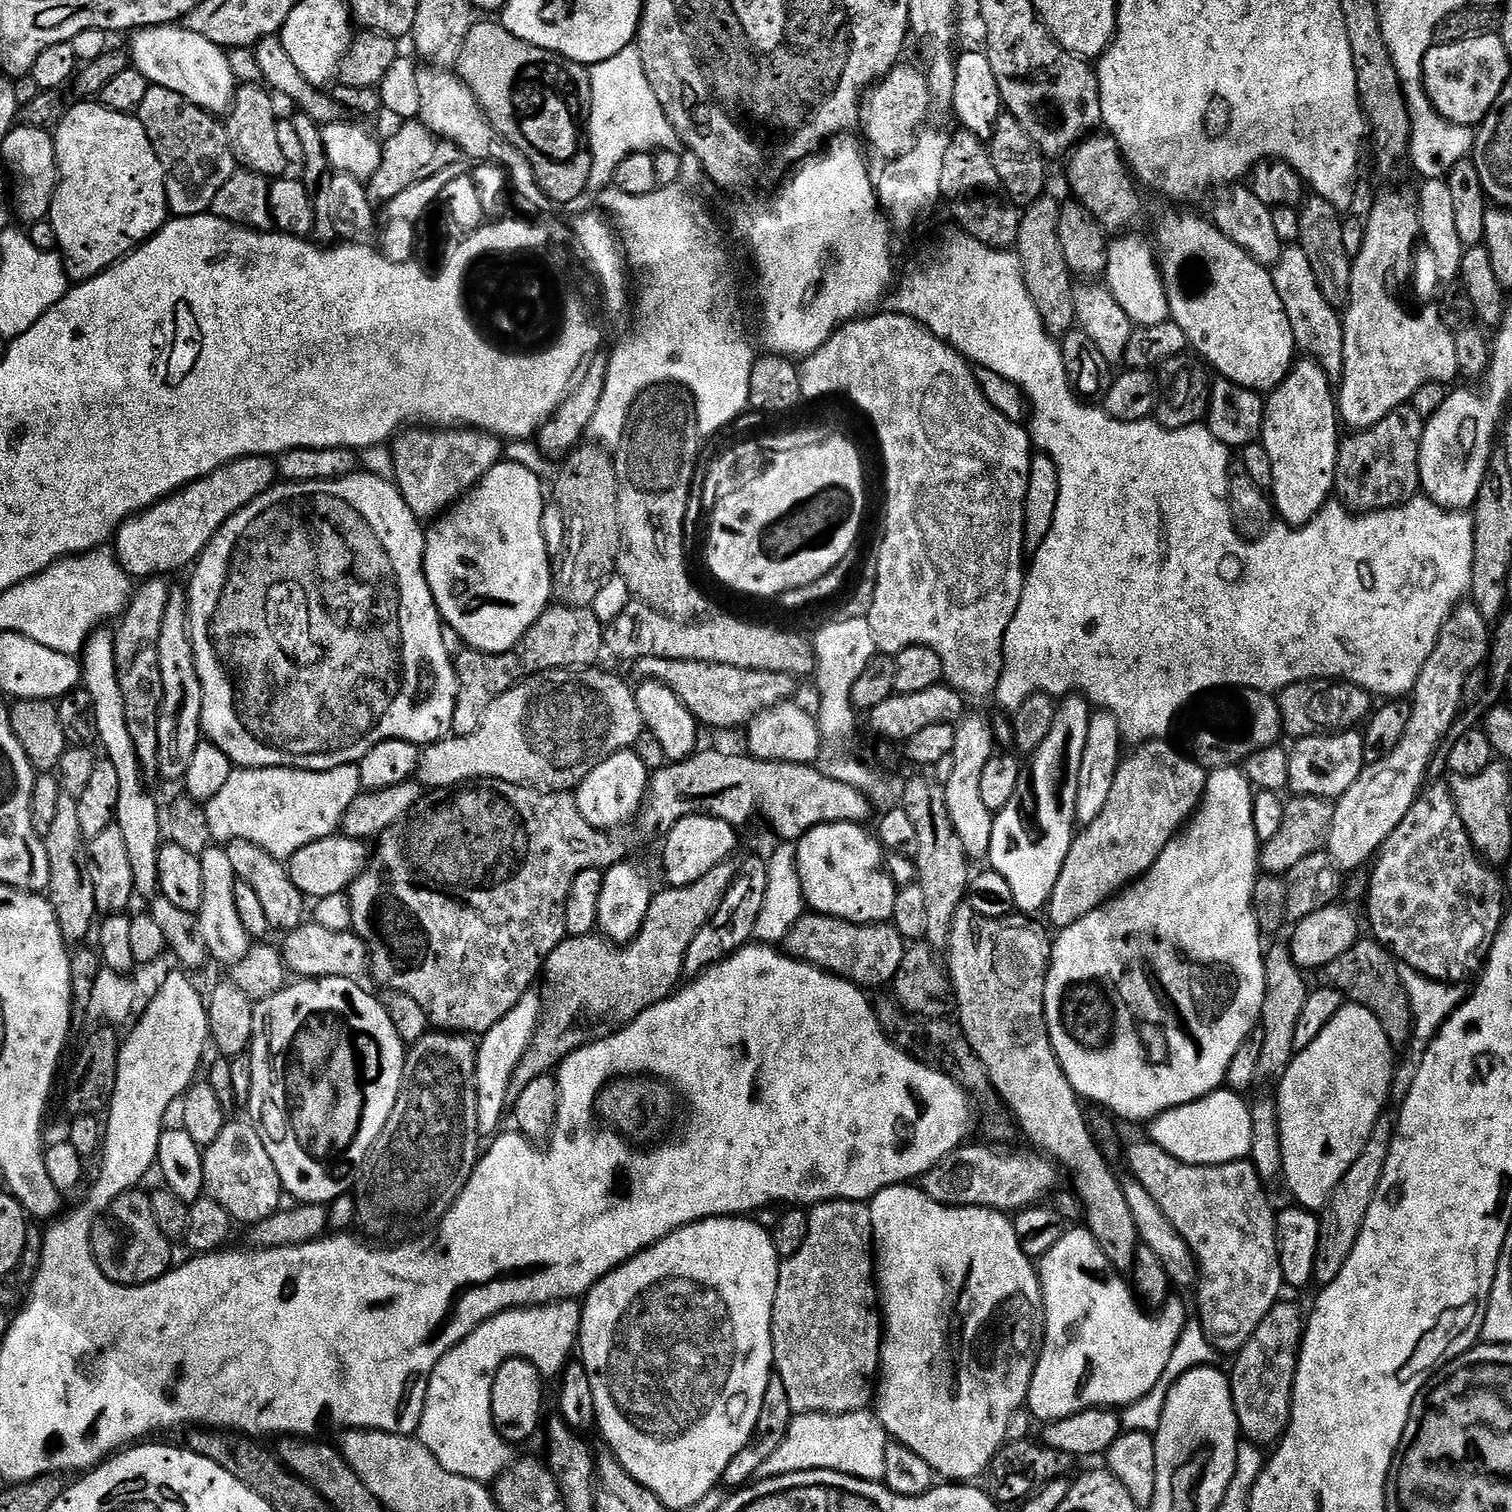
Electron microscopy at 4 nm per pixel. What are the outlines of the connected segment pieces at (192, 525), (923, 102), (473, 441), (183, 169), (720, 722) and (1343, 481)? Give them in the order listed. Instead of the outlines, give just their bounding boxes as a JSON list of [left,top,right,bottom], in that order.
[[114,456,278,578],[860,62,934,161],[390,430,501,522],[136,85,238,217],[675,664,797,728],[1334,414,1421,514]]

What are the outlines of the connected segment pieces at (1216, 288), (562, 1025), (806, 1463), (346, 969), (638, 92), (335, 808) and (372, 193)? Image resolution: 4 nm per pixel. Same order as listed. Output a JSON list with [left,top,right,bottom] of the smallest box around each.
[[1160,212,1298,388],[534,863,734,1062],[760,1411,890,1482],[282,922,370,981],[586,46,682,190],[203,764,360,862],[366,119,462,206]]

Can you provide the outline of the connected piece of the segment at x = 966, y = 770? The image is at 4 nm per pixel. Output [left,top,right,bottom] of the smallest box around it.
[943,716,994,861]

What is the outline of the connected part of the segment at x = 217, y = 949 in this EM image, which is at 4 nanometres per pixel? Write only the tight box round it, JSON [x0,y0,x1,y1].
[198,852,254,966]

